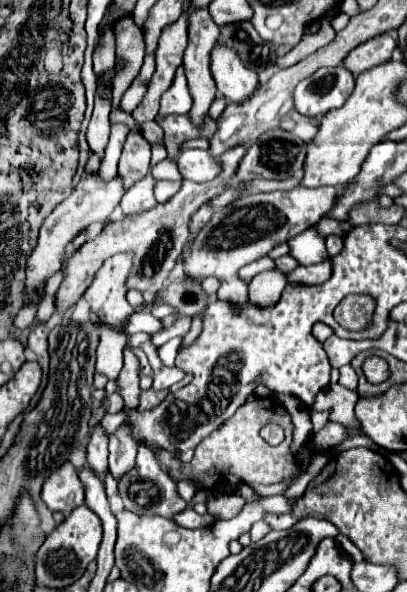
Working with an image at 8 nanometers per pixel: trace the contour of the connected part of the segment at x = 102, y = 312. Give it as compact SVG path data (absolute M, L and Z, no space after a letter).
M133 252L111 256L99 268L99 272L93 278L93 284L83 294L91 310L115 332L121 332L124 320L136 310L125 298L131 268L133 268Z

